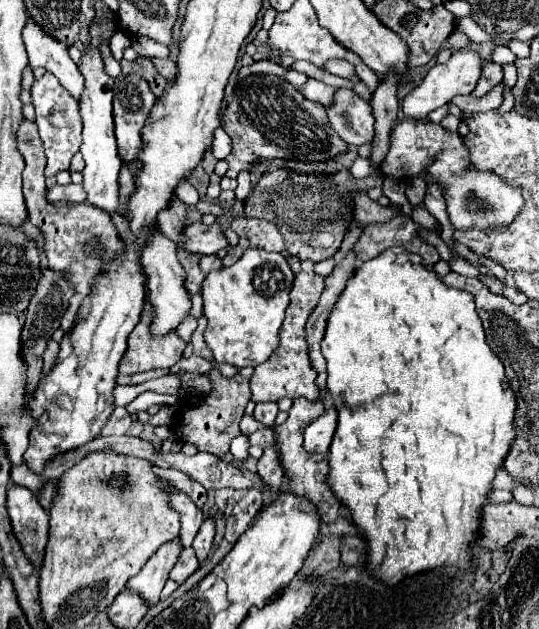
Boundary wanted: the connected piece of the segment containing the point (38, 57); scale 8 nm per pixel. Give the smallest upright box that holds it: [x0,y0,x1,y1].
[22,17,84,103]

